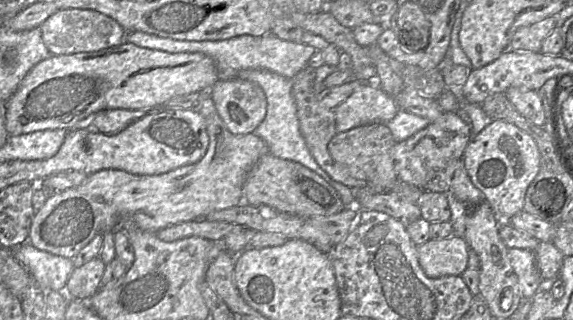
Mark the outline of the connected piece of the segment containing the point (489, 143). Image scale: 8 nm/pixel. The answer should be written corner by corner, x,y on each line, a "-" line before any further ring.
493,120
470,140
463,163
472,183
483,193
495,214
509,220
523,211
527,189
540,169
540,152
526,132
509,122

